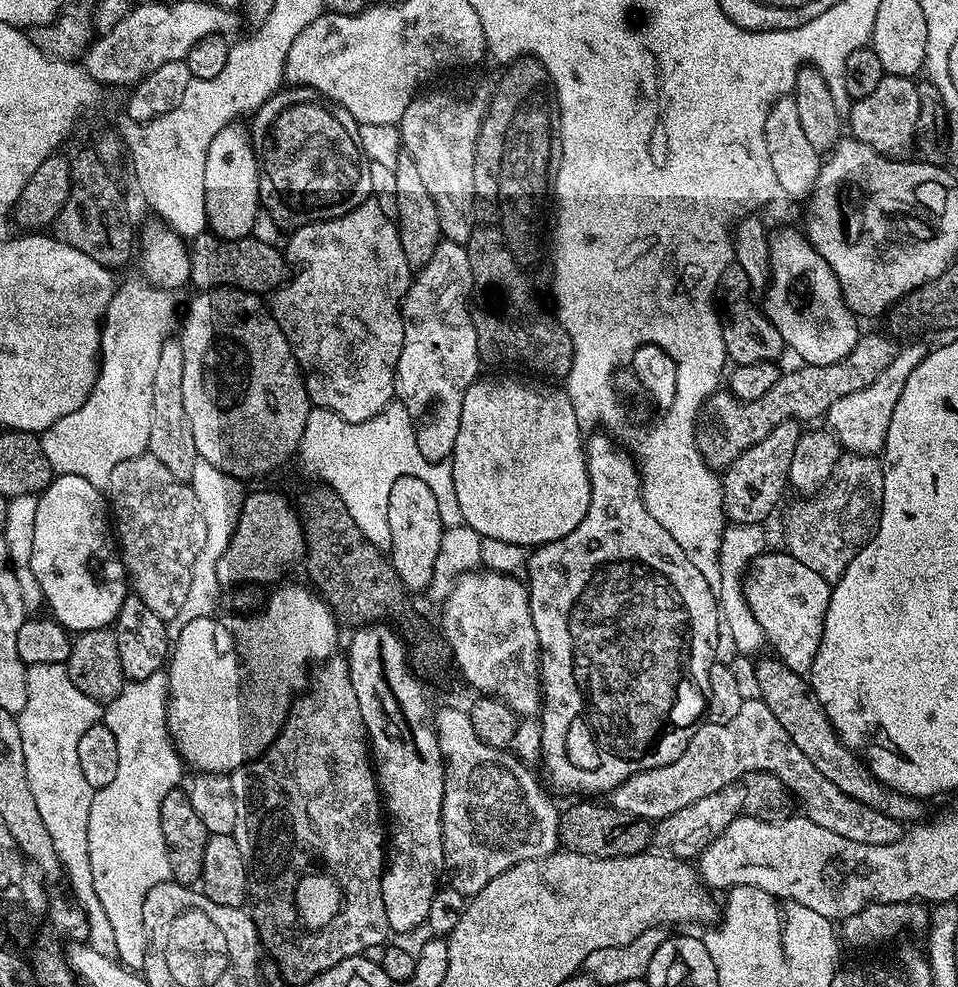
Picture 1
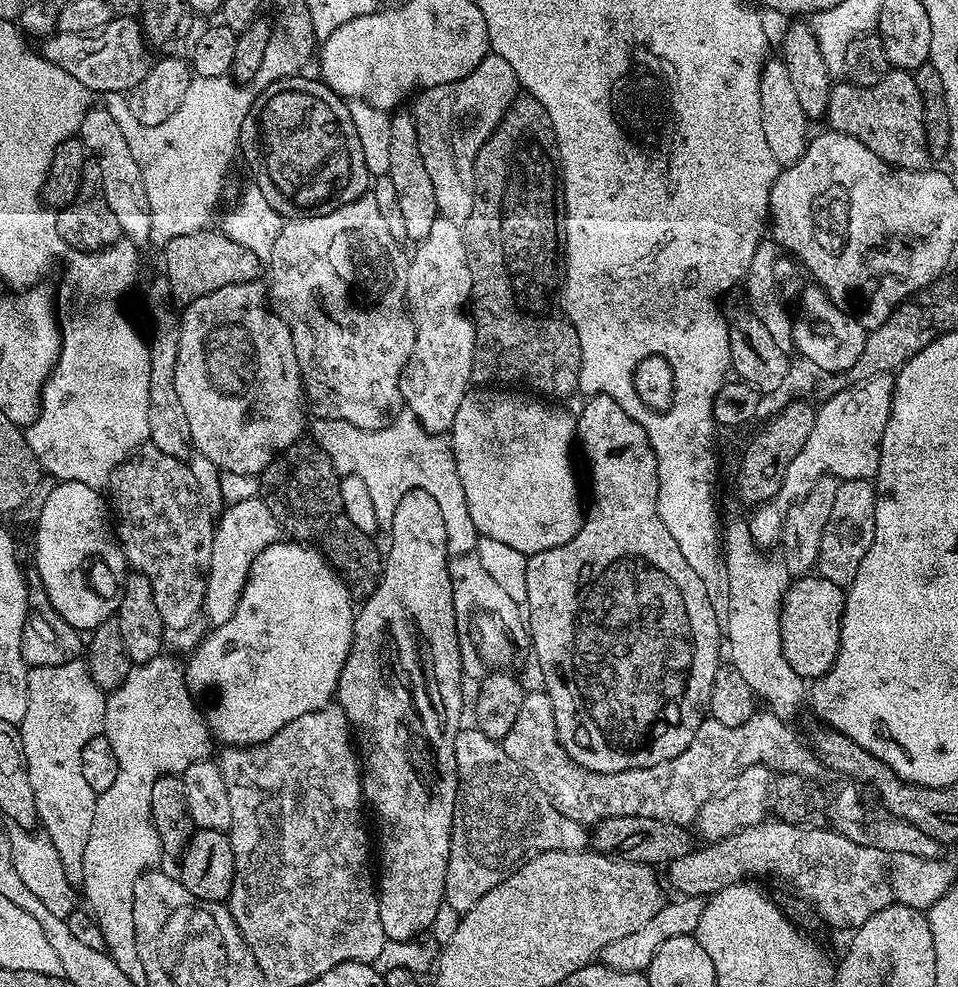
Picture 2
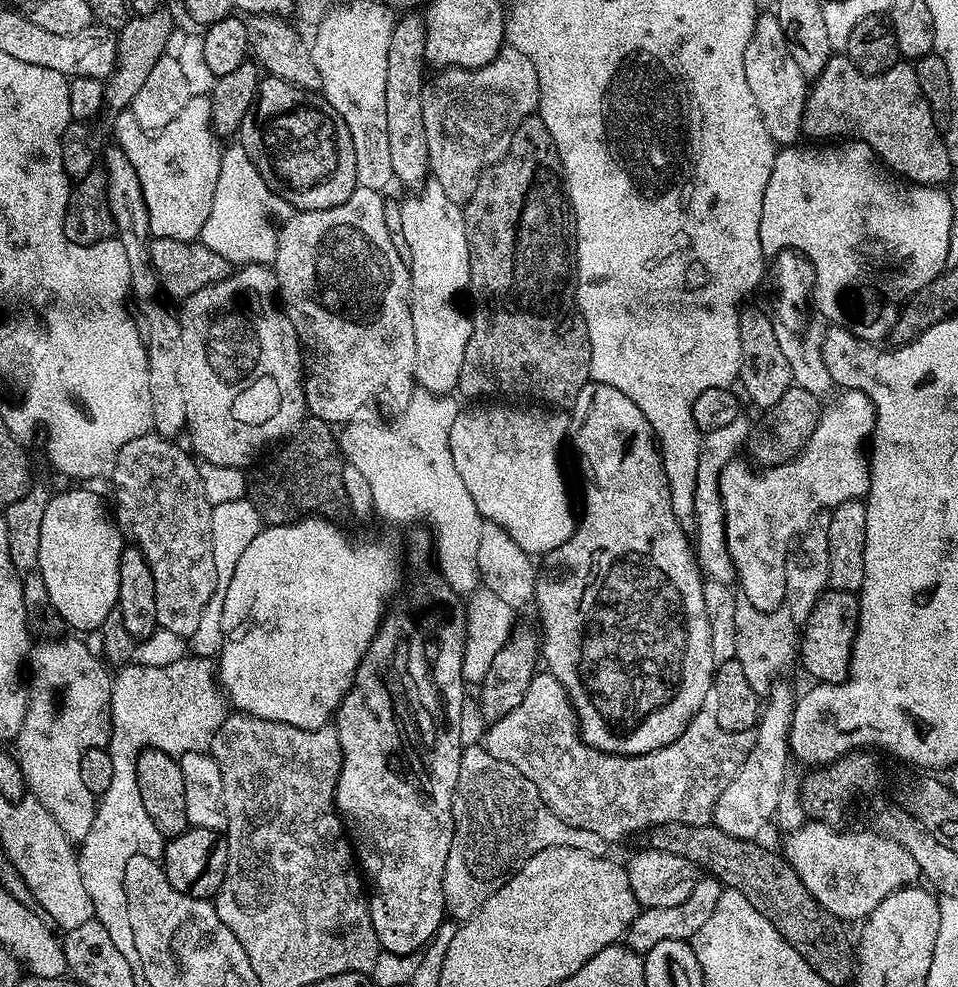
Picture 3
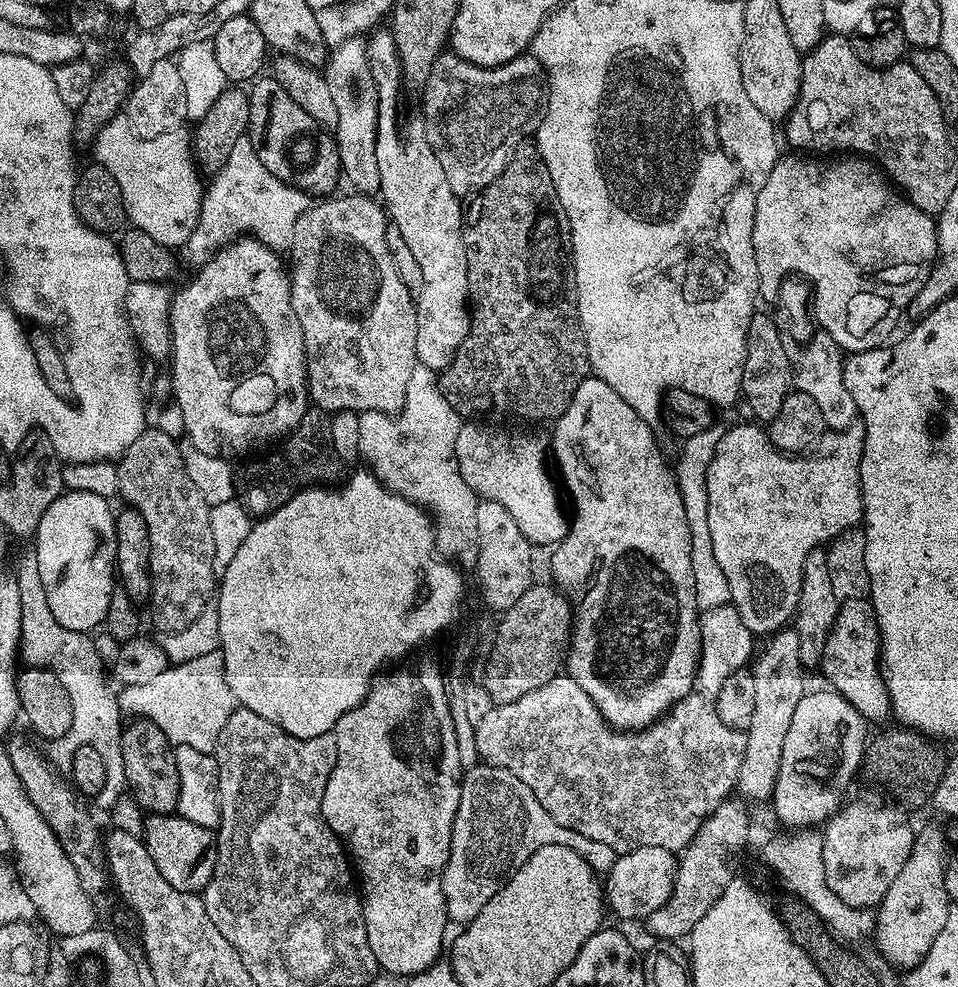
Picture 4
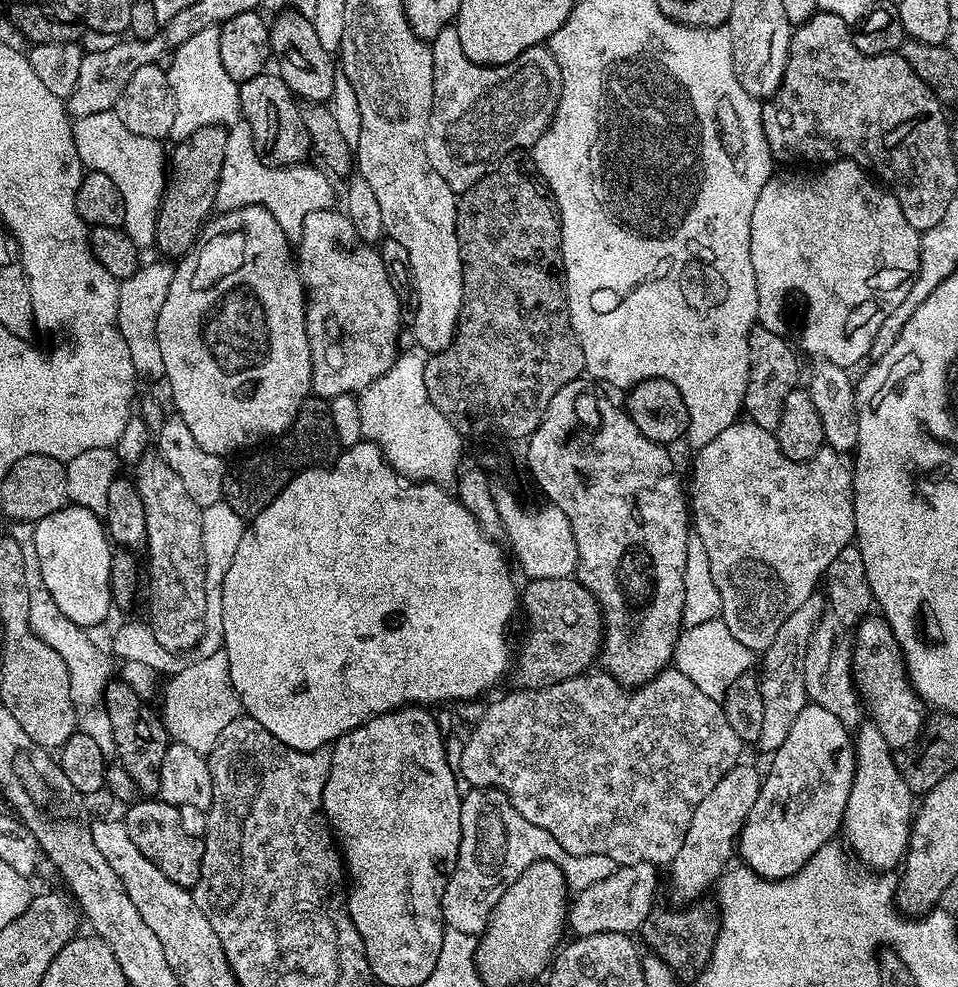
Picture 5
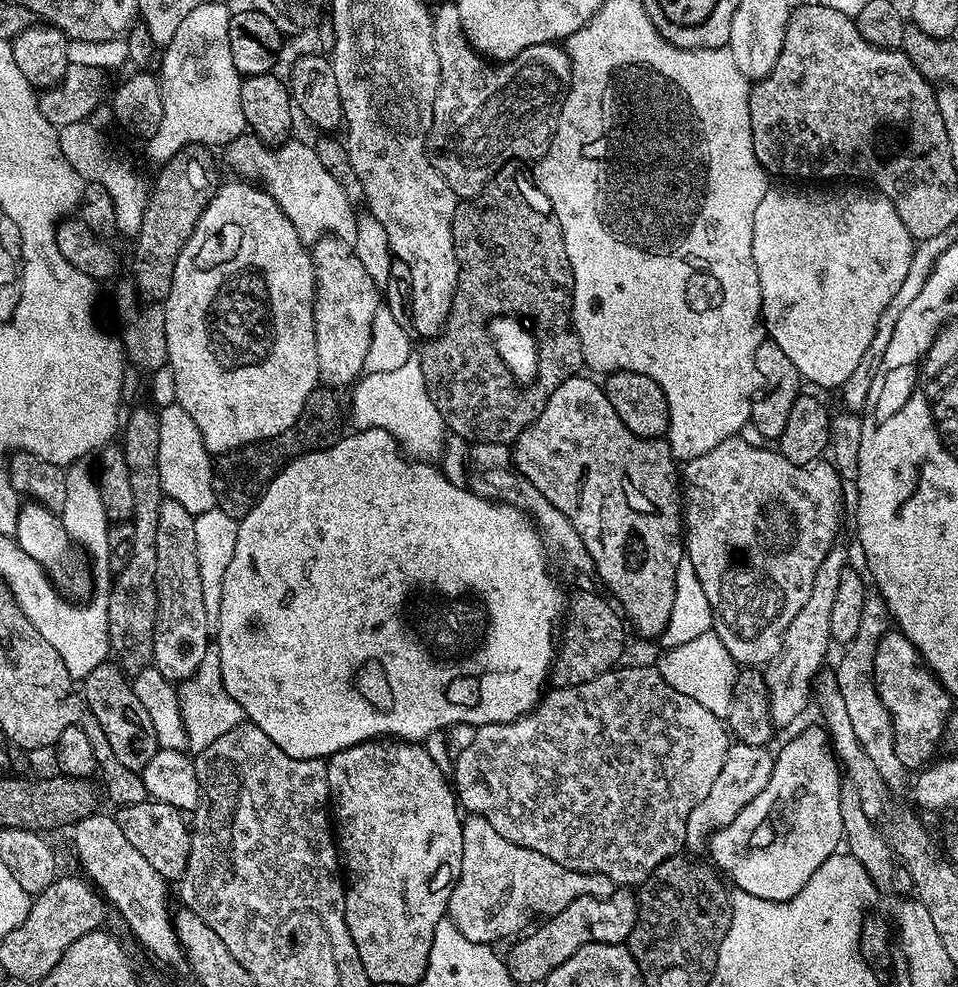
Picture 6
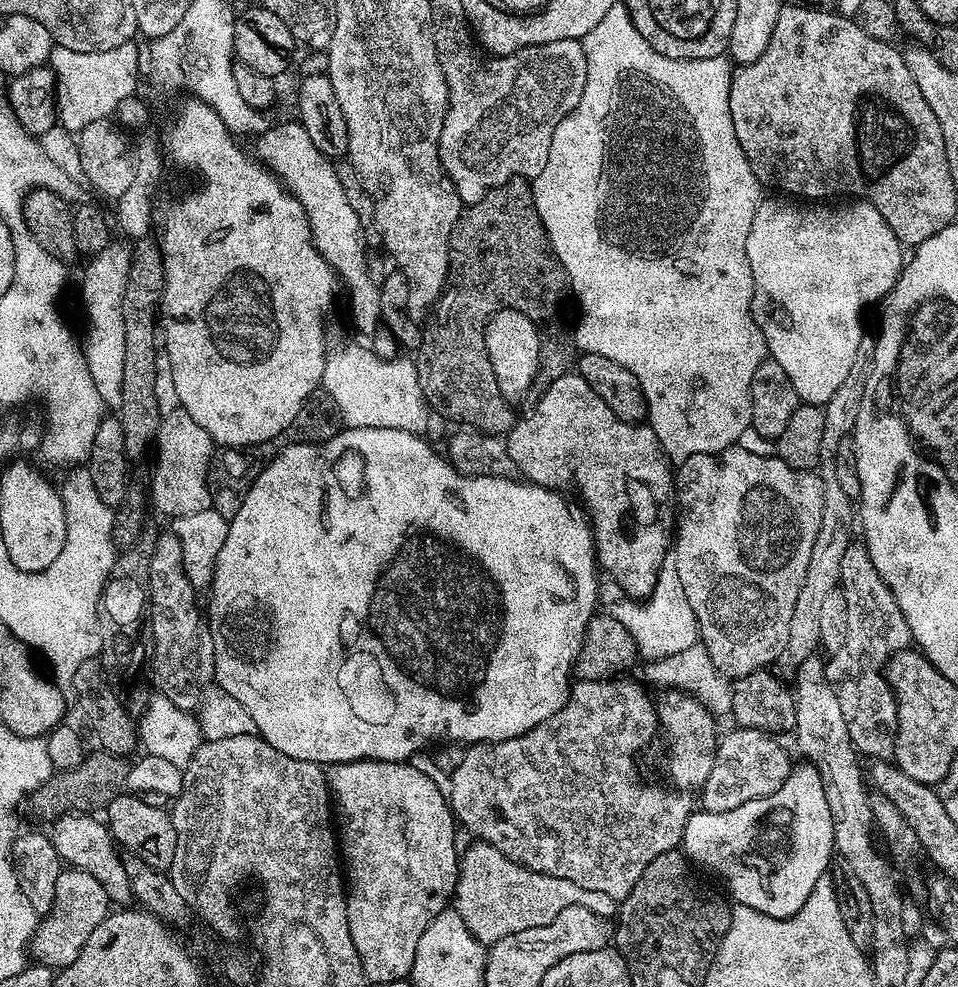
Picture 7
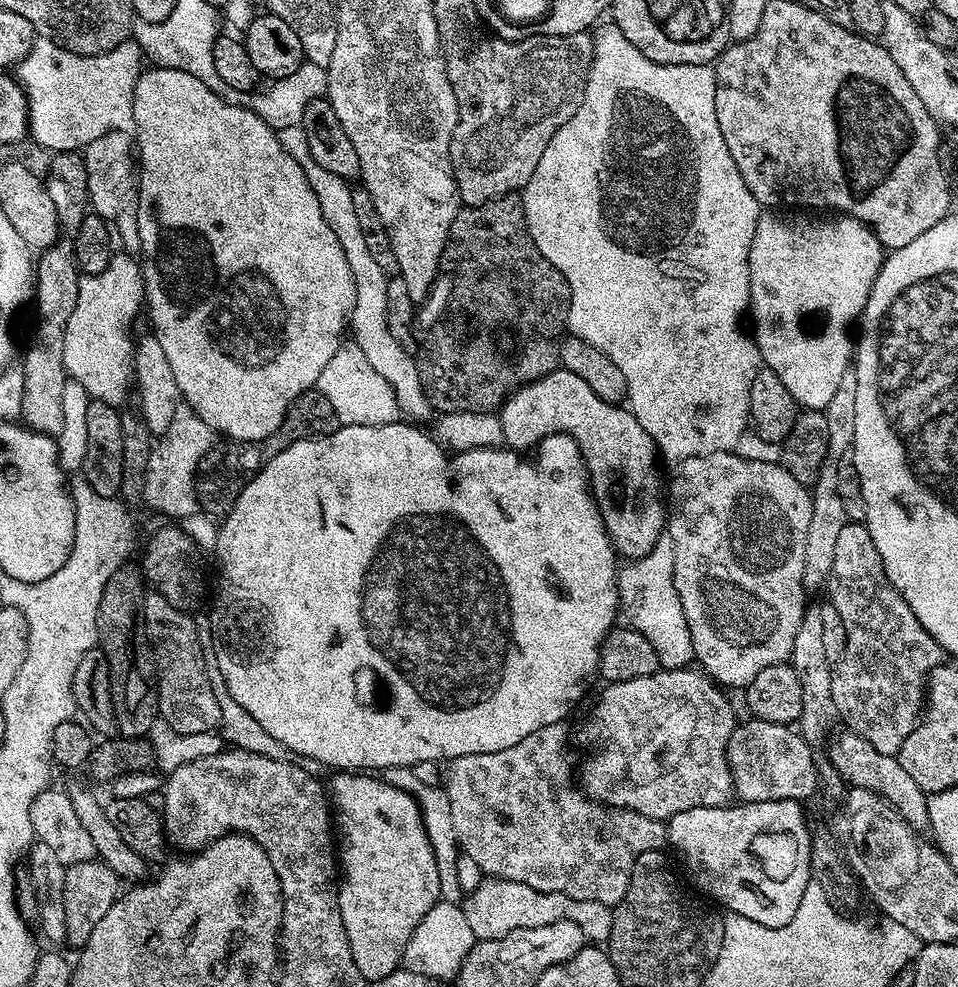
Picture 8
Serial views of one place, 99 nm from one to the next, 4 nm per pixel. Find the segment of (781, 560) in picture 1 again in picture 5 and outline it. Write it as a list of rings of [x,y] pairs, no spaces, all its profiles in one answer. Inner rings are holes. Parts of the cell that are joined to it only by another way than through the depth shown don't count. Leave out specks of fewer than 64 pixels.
[[[869,614],[856,625],[854,643],[850,648],[850,663],[852,680],[856,684],[857,693],[866,709],[867,719],[874,726],[878,726],[878,730],[882,730],[882,738],[886,738],[886,742],[894,750],[902,750],[919,740],[926,723],[926,705],[908,680],[908,668],[904,665],[904,655],[898,646],[898,638],[894,638],[894,630],[884,621],[883,616]]]

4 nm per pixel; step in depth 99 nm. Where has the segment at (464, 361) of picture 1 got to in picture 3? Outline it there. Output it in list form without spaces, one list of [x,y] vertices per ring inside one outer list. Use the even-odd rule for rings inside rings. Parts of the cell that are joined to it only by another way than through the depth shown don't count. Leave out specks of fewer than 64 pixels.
[[[429,179],[415,194],[400,205],[402,233],[411,251],[408,262],[412,273],[412,317],[414,318],[414,380],[425,392],[448,394],[456,388],[462,362],[466,358],[466,342],[472,333],[471,319],[456,305],[456,299],[465,295],[470,282],[470,250],[466,242],[466,222],[461,205],[454,203],[438,186]]]

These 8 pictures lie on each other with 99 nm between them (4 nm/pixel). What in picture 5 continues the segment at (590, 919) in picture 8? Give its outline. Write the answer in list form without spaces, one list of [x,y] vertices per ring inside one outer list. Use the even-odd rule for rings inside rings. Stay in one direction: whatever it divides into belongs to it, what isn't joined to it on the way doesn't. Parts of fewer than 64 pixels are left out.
[[[472,788],[465,791],[460,802],[460,845],[456,867],[452,869],[442,894],[445,925],[454,930],[462,930],[462,934],[479,937],[488,925],[488,915],[494,910],[498,898],[506,894],[506,890],[520,877],[522,870],[526,870],[526,866],[530,866],[535,860],[553,860],[564,871],[564,880],[572,890],[594,886],[594,882],[602,882],[610,878],[610,874],[618,867],[610,858],[606,858],[606,854],[572,856],[550,833],[542,830],[542,826],[534,826],[534,822],[526,822],[526,818],[518,814],[518,810],[508,797],[499,790]]]

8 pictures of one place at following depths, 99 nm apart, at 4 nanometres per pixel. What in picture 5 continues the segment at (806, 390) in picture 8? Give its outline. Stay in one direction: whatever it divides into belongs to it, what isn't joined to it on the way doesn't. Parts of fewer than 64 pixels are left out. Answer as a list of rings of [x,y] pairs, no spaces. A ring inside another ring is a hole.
[[[834,160],[808,171],[812,172],[769,175],[767,182],[760,186],[758,202],[752,207],[750,262],[754,262],[758,286],[756,319],[759,327],[780,332],[780,311],[788,295],[797,292],[804,296],[804,304],[808,307],[804,312],[799,347],[817,356],[817,361],[851,369],[852,364],[869,355],[882,322],[902,298],[906,298],[920,265],[921,233],[906,222],[902,206],[898,206],[887,187],[877,183],[853,160]]]

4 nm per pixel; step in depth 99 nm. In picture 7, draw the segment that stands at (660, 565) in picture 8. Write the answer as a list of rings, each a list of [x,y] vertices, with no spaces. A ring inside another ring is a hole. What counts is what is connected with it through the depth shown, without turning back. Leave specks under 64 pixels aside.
[[[666,562],[660,567],[658,582],[643,602],[629,598],[621,588],[604,586],[601,587],[598,604],[607,615],[613,616],[622,622],[622,626],[626,626],[626,630],[630,630],[637,653],[645,661],[679,654],[698,644],[700,627],[686,598],[686,590],[682,590],[682,581],[678,579],[675,563]]]

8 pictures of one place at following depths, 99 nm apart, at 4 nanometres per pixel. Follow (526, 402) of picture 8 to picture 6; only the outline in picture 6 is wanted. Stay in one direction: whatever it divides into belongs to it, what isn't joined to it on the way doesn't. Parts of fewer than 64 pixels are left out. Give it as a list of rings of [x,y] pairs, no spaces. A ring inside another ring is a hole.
[[[577,374],[566,378],[566,382],[562,382],[558,386],[558,390],[554,390],[554,394],[550,394],[542,414],[538,414],[538,418],[530,426],[526,426],[526,430],[522,430],[522,434],[511,445],[510,460],[519,472],[526,478],[530,478],[530,482],[534,482],[535,488],[545,498],[550,498],[554,507],[562,510],[562,514],[566,514],[566,518],[576,531],[579,543],[584,545],[585,552],[590,554],[590,558],[594,562],[596,572],[600,575],[601,585],[605,589],[608,587],[609,593],[607,592],[607,595],[615,601],[619,611],[627,617],[630,624],[630,619],[632,619],[633,626],[637,628],[637,634],[642,636],[645,632],[653,632],[653,637],[660,637],[670,622],[670,610],[674,606],[676,571],[681,560],[686,556],[686,544],[682,539],[682,480],[678,475],[678,464],[673,457],[667,439],[647,440],[626,430],[626,426],[622,426],[622,418],[618,418],[618,414],[614,414],[614,406],[610,406],[610,400],[604,393],[603,387],[597,382],[595,384],[594,381],[587,380],[584,374]]]

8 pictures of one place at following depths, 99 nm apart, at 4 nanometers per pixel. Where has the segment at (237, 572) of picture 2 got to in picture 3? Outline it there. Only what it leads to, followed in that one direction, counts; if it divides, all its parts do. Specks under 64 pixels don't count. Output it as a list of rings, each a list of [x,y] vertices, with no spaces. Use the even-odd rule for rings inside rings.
[[[246,498],[212,506],[210,534],[214,542],[214,570],[218,570],[218,582],[214,594],[210,594],[210,602],[206,602],[206,610],[202,610],[202,618],[198,618],[198,626],[194,630],[194,634],[187,637],[187,651],[191,655],[219,657],[226,635],[226,629],[222,622],[222,606],[226,602],[226,586],[230,586],[230,578],[234,574],[234,566],[238,566],[238,558],[242,558],[246,546],[250,546],[250,542],[254,542],[261,527],[260,511]]]

